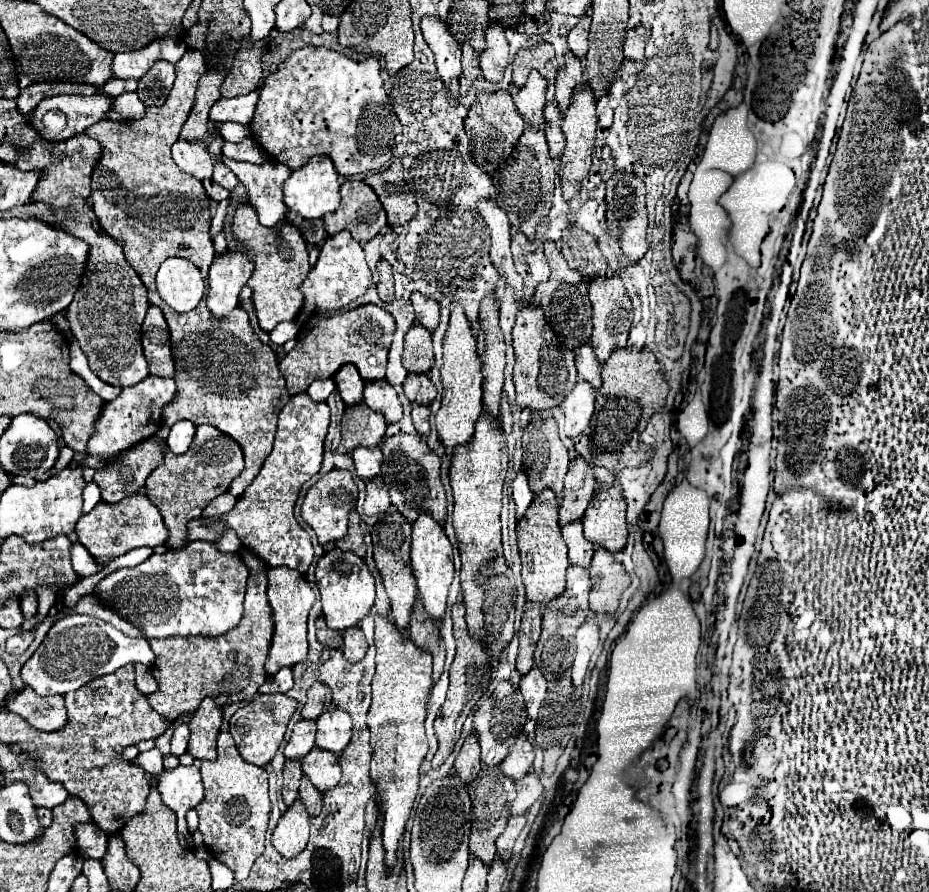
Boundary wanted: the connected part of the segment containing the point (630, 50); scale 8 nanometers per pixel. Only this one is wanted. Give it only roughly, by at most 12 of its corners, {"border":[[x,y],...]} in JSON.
{"border":[[650,25],[626,33],[624,55],[632,61],[644,57]]}

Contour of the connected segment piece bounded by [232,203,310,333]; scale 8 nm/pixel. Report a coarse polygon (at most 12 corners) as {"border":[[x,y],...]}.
{"border":[[236,205],[232,235],[256,255],[248,281],[262,331],[300,311],[308,249],[296,225]]}

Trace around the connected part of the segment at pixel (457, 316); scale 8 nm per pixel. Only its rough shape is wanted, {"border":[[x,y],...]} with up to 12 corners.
{"border":[[452,303],[438,437],[452,461],[482,413],[476,337]]}

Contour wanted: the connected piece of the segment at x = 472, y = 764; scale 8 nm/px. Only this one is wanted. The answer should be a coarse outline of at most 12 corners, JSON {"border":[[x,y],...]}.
{"border":[[476,733],[466,737],[456,755],[454,773],[470,785],[480,771]]}

